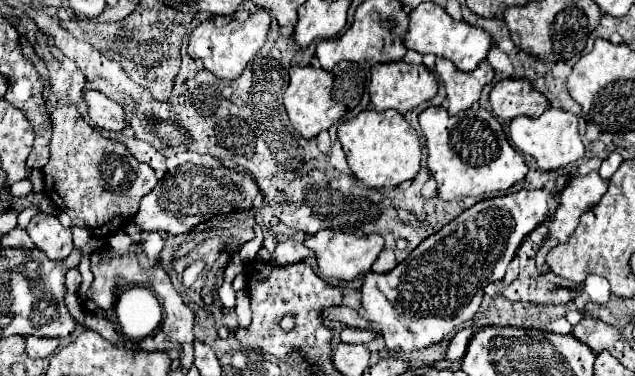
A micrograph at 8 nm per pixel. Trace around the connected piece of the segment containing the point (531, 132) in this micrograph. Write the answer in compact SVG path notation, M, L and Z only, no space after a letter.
M546 109L540 117L516 117L510 123L510 139L522 151L536 159L538 167L550 171L558 167L566 167L584 157L584 145L578 135L578 117L564 109Z

